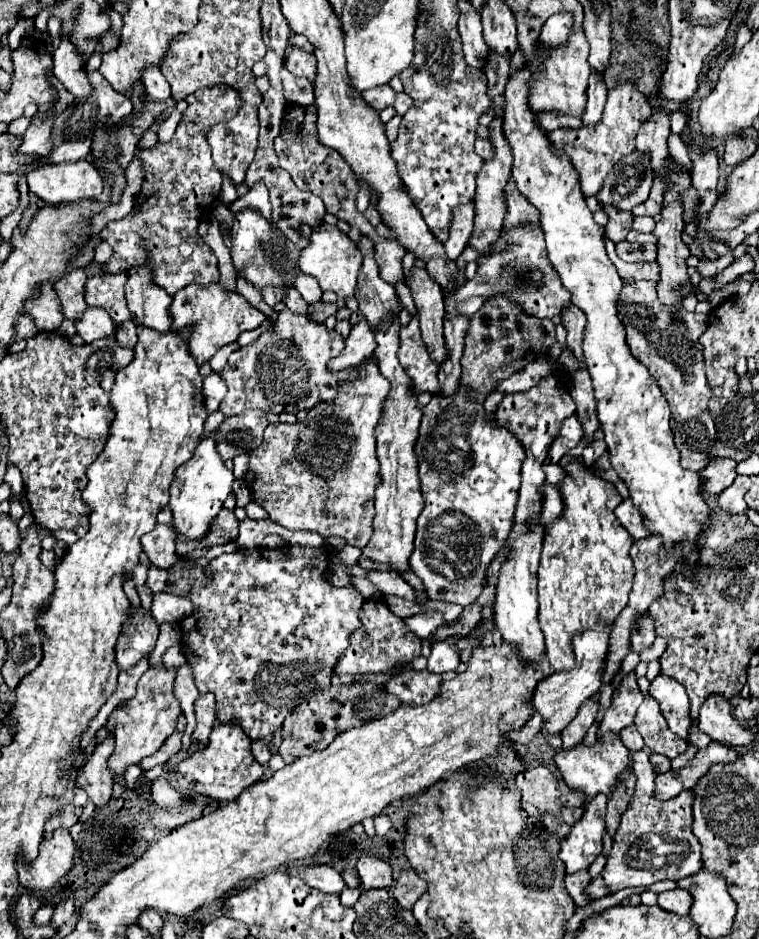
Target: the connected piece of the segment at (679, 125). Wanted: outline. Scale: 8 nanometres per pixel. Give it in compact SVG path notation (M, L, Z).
M666 108L666 114L668 114L668 117L670 118L671 123L671 132L673 134L680 134L682 130L684 129L684 126L686 124L686 116L683 111L671 111Z

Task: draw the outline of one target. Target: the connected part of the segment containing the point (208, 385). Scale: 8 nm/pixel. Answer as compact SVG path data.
M210 374L204 378L202 382L202 394L206 394L206 406L208 406L208 414L216 412L222 398L226 396L226 384L222 380L220 374Z

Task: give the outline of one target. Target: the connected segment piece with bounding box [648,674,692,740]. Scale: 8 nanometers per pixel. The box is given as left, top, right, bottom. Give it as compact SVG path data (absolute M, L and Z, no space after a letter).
M660 674L650 682L648 694L660 704L660 710L662 710L670 730L686 740L692 718L688 714L690 706L688 706L688 696L686 696L684 686L680 682L676 682L674 678L666 678Z

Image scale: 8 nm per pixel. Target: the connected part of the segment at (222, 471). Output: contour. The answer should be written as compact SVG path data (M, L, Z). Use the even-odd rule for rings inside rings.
M214 436L204 438L194 450L194 456L176 470L176 478L170 486L170 508L174 514L176 534L188 540L204 538L210 532L214 518L222 510L222 502L230 494L232 482L234 482L234 474L224 468L224 460L216 450Z

